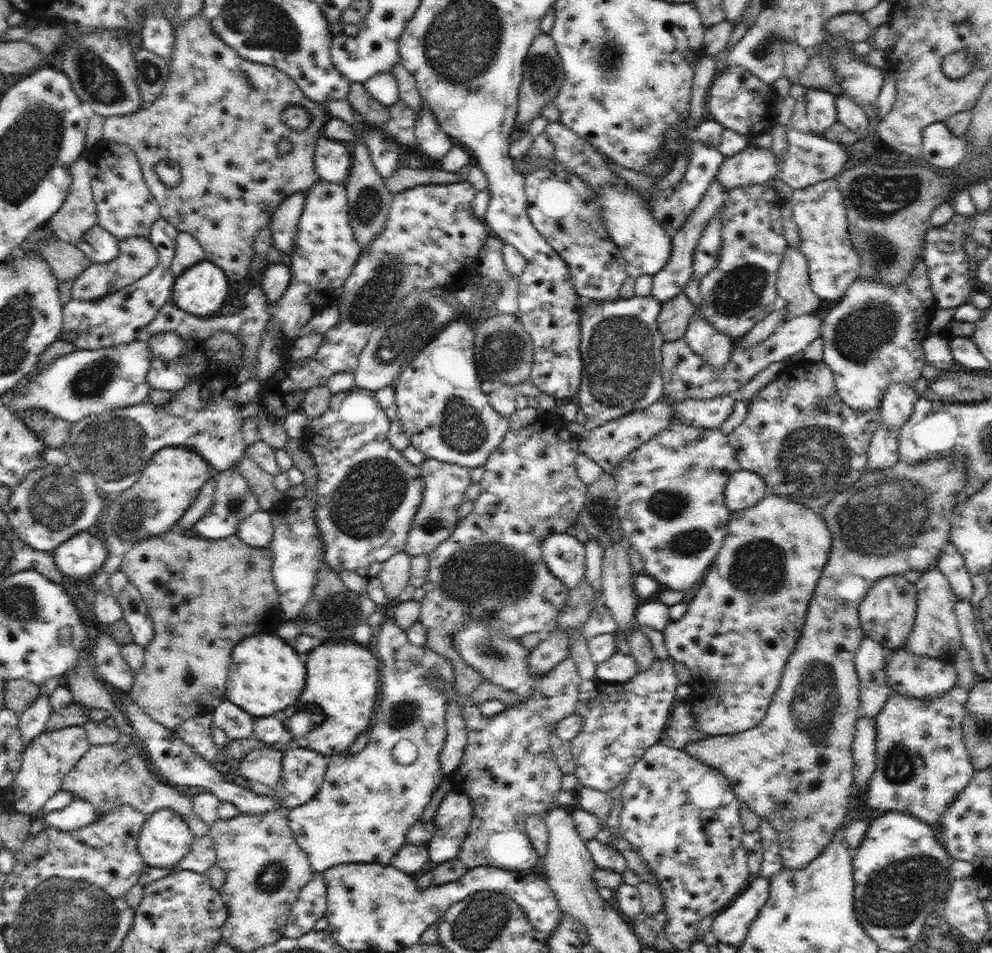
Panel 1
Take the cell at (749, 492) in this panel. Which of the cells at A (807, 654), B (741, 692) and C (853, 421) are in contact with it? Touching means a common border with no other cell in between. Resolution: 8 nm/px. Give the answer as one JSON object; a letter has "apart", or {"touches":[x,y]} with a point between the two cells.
{"A":"apart","B":{"touches":[751,505]},"C":{"touches":[759,475]}}

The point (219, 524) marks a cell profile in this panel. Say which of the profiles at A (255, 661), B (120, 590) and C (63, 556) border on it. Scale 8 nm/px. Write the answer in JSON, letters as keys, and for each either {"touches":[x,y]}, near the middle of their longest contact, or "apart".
{"A":"apart","B":"apart","C":"apart"}

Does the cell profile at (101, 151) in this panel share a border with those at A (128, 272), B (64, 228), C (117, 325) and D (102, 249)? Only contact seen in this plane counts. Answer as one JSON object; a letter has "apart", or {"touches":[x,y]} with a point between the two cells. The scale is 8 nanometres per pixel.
{"A":{"touches":[134,236]},"B":{"touches":[91,187]},"C":{"touches":[151,226]},"D":{"touches":[108,231]}}

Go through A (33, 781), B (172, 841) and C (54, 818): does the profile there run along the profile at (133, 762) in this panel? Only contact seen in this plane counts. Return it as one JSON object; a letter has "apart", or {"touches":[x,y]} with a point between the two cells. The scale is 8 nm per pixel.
{"A":{"touches":[73,767]},"B":{"touches":[178,814]},"C":{"touches":[88,802]}}

